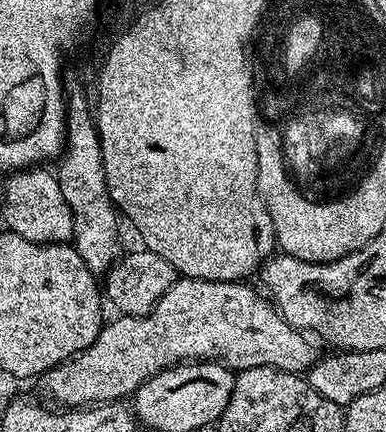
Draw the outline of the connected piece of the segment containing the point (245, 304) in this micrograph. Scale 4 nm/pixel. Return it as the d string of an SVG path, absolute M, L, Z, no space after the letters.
M175 279L174 285L162 295L160 302L147 316L119 315L118 320L103 323L100 334L92 346L78 353L73 360L58 364L42 373L42 388L63 409L85 408L95 404L122 402L133 397L134 391L144 382L160 374L165 368L209 360L226 365L231 370L244 368L279 368L285 372L305 373L316 359L314 348L307 337L293 328L257 287L249 288L246 282L225 280Z

